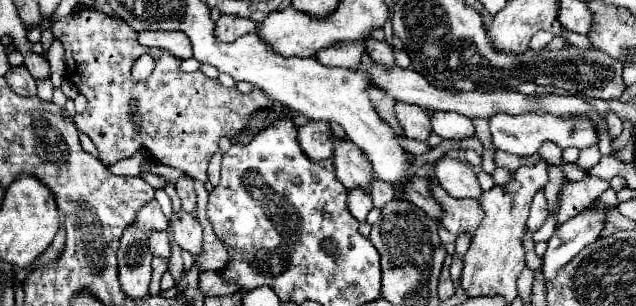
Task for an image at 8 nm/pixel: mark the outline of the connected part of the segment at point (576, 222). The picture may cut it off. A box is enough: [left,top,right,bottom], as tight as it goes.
[542,188,620,280]

